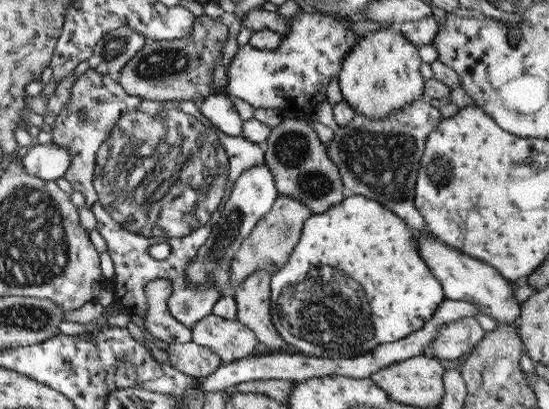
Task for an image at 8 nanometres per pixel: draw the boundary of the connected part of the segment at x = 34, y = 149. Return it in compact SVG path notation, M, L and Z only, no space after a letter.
M38 144L27 149L21 157L23 170L29 175L38 177L43 181L57 180L69 167L69 154L67 148L57 144Z

